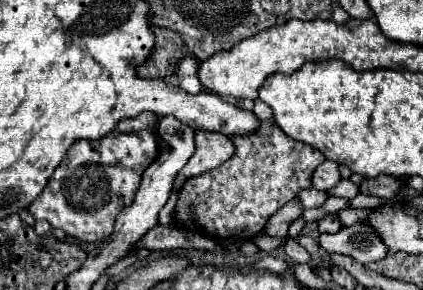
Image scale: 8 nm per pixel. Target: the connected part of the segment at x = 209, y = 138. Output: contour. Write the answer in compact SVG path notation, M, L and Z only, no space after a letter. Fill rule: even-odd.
M198 129L194 143L196 143L196 151L190 157L188 165L180 171L178 179L174 181L174 187L182 187L188 177L200 175L204 171L210 171L210 169L222 165L234 153L234 143L230 141L230 137L216 133L216 131Z

